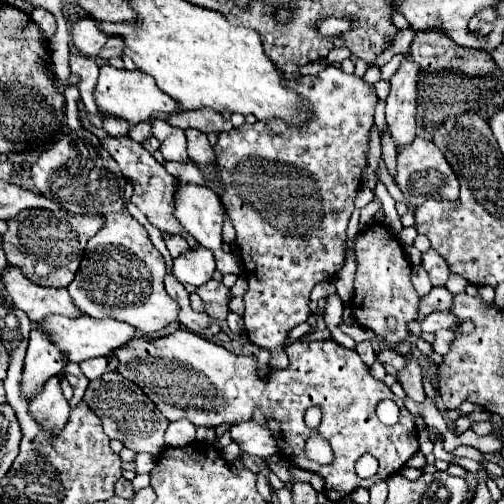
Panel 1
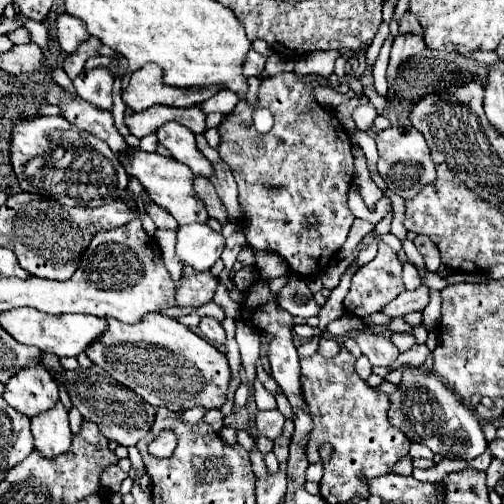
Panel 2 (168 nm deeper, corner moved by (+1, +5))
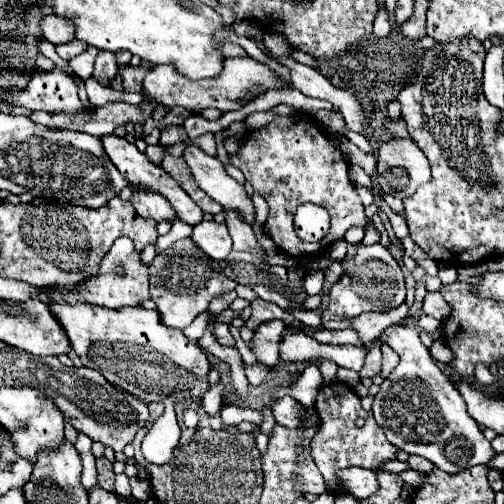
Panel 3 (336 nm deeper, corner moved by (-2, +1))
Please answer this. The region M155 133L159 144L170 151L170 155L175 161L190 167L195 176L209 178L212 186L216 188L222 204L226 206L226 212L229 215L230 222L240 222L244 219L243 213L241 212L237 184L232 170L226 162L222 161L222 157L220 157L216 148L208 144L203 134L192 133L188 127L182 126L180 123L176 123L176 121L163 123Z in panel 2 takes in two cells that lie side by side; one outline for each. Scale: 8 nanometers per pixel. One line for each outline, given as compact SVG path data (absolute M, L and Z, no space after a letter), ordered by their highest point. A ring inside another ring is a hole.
M170 121L163 123L155 133L159 144L170 151L172 158L190 167L195 176L210 178L213 175L212 164L198 151L195 133L188 127Z
M195 134L195 141L198 151L212 164L213 175L210 176L209 181L216 188L222 204L226 206L230 222L242 221L244 216L241 212L239 193L232 170L226 162L222 161L216 148L208 144L203 134Z

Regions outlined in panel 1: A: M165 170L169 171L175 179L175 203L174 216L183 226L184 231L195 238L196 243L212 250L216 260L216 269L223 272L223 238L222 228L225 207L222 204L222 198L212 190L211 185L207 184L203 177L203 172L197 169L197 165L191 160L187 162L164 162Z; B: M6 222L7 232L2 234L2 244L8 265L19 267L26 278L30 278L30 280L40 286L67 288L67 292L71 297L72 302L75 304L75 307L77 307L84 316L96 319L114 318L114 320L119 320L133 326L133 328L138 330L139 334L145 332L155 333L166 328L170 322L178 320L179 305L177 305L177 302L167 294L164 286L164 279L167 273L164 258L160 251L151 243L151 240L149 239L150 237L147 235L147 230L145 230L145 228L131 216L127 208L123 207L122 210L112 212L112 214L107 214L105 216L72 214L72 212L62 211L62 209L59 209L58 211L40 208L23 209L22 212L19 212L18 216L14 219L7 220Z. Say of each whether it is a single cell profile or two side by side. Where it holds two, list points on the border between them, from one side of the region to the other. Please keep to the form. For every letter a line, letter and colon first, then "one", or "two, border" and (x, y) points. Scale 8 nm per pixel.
A: two, border (174, 177), (178, 176), (183, 181), (206, 184)
B: two, border (104, 216), (103, 225), (86, 242), (77, 271), (67, 287)

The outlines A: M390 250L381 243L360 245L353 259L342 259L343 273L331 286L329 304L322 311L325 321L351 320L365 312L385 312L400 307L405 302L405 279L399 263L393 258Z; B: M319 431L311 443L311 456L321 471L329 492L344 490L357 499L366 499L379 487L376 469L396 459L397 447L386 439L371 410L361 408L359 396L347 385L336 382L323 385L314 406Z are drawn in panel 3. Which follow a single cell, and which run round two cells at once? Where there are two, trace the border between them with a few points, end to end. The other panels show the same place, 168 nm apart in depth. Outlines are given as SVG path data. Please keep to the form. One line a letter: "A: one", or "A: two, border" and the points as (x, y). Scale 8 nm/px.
A: one
B: two, border (375, 471), (367, 467), (355, 465), (342, 468), (335, 474), (336, 480), (342, 489)

